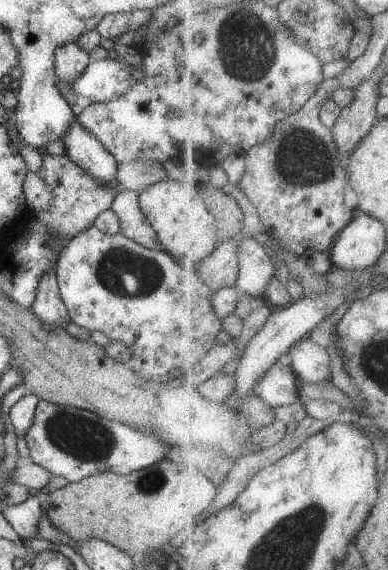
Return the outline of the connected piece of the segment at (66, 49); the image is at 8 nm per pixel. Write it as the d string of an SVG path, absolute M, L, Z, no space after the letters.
M65 43L55 50L53 56L55 76L59 81L71 84L71 80L77 79L90 61L89 53L77 43Z

